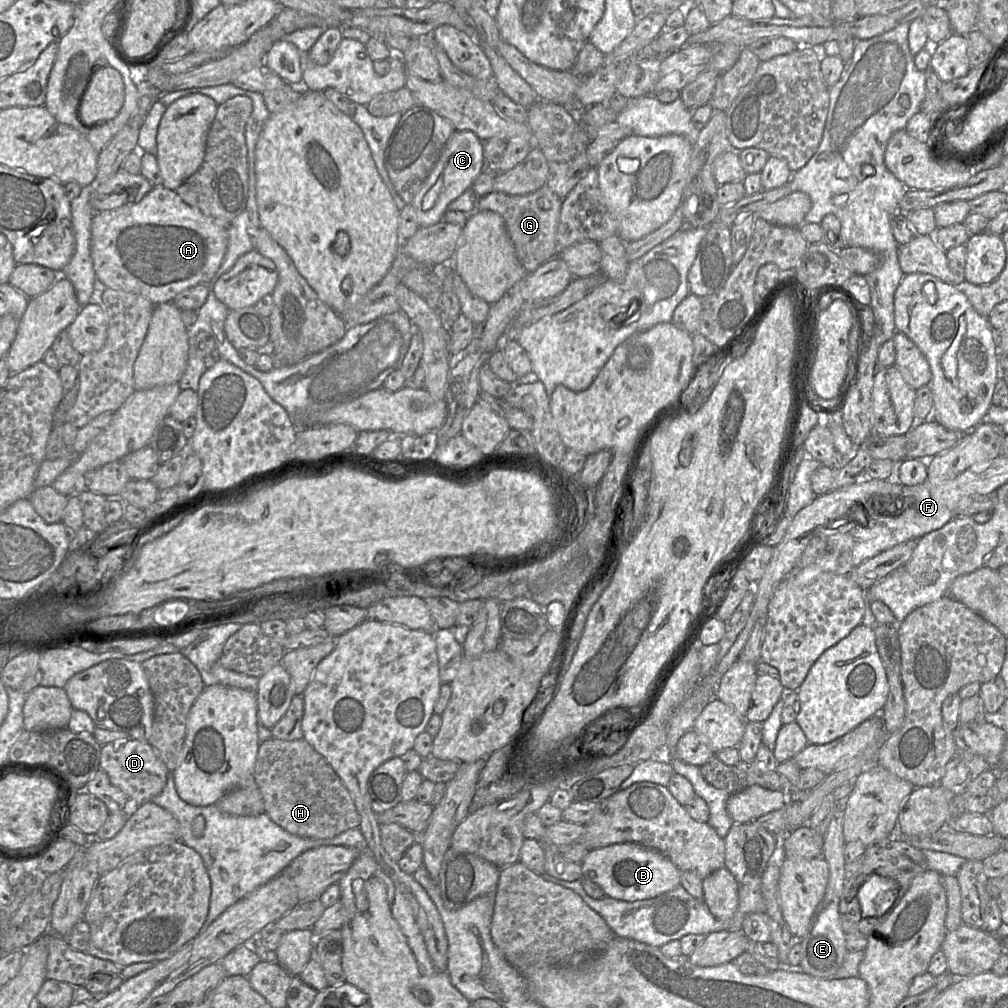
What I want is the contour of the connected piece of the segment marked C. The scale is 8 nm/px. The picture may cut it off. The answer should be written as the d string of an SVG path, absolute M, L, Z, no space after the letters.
M455 130L411 202L420 227L431 226L442 221L442 216L448 209L448 205L470 188L484 169L483 141L471 131Z

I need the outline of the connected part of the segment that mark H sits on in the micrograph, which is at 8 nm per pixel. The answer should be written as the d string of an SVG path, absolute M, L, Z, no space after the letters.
M272 737L260 743L254 779L264 801L265 813L290 834L312 839L330 839L360 826L360 816L349 791L329 763L304 738L286 741Z

